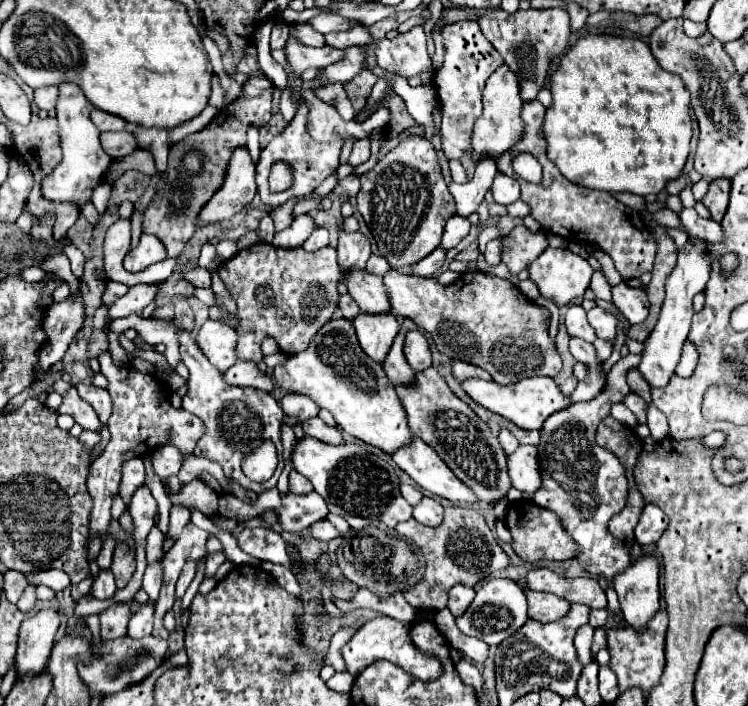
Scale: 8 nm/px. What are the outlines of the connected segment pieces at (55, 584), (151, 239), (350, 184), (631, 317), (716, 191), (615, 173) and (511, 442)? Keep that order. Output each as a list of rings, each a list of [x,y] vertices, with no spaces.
[[[49,569],[49,571],[41,571],[41,573],[33,573],[29,575],[29,583],[35,583],[35,585],[47,585],[51,587],[55,593],[63,591],[65,587],[71,585],[71,579],[67,573],[59,571],[59,569]]]
[[[141,235],[141,241],[139,245],[127,253],[123,265],[127,271],[131,273],[137,273],[137,271],[143,271],[145,267],[157,263],[157,261],[163,261],[165,259],[165,249],[163,249],[163,243],[155,237],[155,235]]]
[[[349,175],[340,181],[331,193],[334,195],[355,195],[357,191],[359,191],[359,179],[355,179],[355,175]]]
[[[619,283],[613,287],[613,303],[625,315],[625,319],[633,323],[645,321],[649,313],[649,301],[643,287],[631,287],[627,283]]]
[[[711,181],[707,195],[701,199],[703,205],[711,211],[711,217],[715,221],[721,221],[725,211],[727,211],[727,201],[729,201],[729,181]]]
[[[587,35],[581,37],[575,45],[569,47],[569,51],[563,55],[559,67],[551,73],[551,95],[553,103],[545,111],[545,121],[541,125],[543,139],[547,141],[547,157],[559,167],[559,171],[571,179],[571,183],[591,187],[597,191],[609,191],[609,193],[635,193],[635,195],[651,195],[659,193],[669,179],[679,177],[687,155],[689,155],[689,143],[691,143],[691,117],[689,117],[689,91],[683,87],[683,79],[675,73],[665,71],[653,57],[647,43],[635,37],[621,37],[621,35]]]
[[[501,429],[501,433],[499,433],[499,441],[501,441],[501,447],[507,456],[511,455],[511,453],[517,449],[517,445],[519,445],[519,441],[517,441],[507,429]]]

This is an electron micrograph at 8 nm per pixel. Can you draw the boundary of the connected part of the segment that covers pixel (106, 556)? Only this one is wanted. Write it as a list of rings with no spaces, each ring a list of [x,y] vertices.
[[[107,537],[107,541],[103,543],[103,549],[101,549],[99,557],[97,557],[97,565],[99,565],[99,569],[109,569],[109,565],[111,565],[111,555],[113,555],[113,549],[115,549],[115,541]]]

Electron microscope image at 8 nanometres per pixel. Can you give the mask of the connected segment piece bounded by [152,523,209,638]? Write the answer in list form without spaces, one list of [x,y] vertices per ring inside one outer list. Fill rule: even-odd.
[[[191,523],[183,529],[181,537],[175,541],[175,545],[167,551],[163,557],[163,587],[159,601],[155,603],[154,627],[152,635],[155,637],[168,637],[168,631],[163,627],[163,615],[173,607],[175,603],[175,581],[187,561],[195,561],[197,557],[207,555],[205,543],[207,543],[209,531],[203,531],[199,527],[193,527]]]

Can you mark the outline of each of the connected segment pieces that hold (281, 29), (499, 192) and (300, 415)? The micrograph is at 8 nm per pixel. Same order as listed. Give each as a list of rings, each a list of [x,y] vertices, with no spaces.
[[[283,21],[281,23],[275,23],[270,35],[270,49],[283,49],[283,45],[287,41],[287,35],[289,35],[287,23],[283,23]]]
[[[497,173],[493,179],[493,199],[501,205],[509,205],[519,199],[519,183],[513,177],[507,177],[503,173]]]
[[[287,393],[281,401],[283,413],[289,417],[295,417],[299,421],[307,421],[311,417],[317,417],[319,407],[307,397],[307,395],[297,395],[297,393]]]

